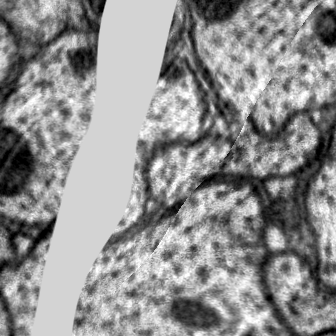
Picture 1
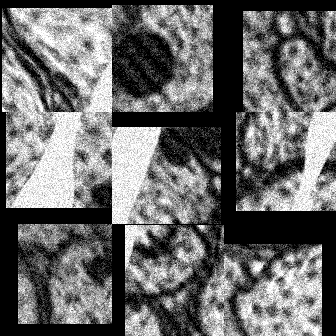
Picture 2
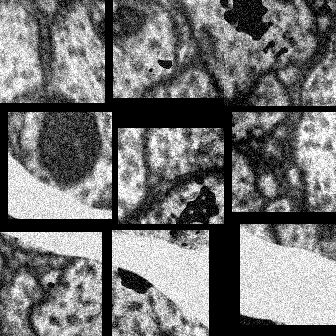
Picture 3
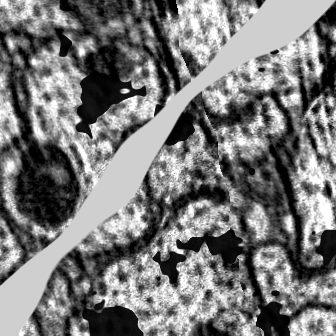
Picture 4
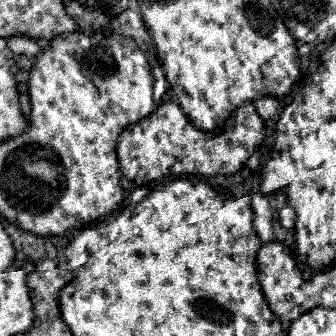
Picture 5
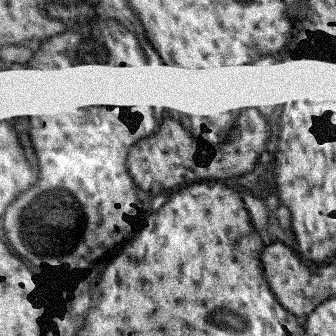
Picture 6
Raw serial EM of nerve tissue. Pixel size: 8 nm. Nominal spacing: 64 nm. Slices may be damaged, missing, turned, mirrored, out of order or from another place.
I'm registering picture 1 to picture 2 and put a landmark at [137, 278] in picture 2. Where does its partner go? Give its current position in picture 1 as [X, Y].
[249, 159]

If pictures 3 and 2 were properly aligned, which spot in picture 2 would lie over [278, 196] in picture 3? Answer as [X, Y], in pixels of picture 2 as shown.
[294, 36]

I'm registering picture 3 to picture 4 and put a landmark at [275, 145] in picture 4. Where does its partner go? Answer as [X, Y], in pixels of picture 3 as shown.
[283, 116]

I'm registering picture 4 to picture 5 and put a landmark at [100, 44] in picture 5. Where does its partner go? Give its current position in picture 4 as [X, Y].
[108, 47]

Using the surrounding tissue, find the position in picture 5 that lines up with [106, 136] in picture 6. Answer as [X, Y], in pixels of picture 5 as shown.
[101, 112]

